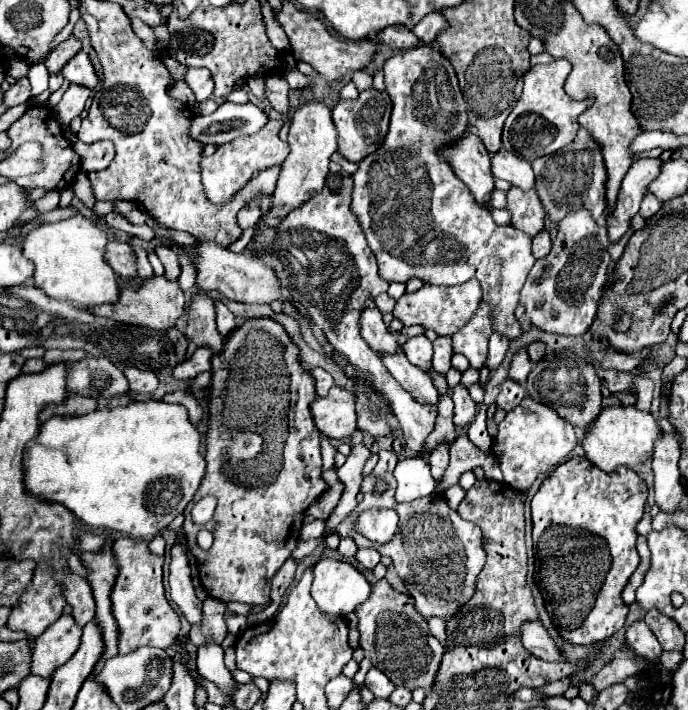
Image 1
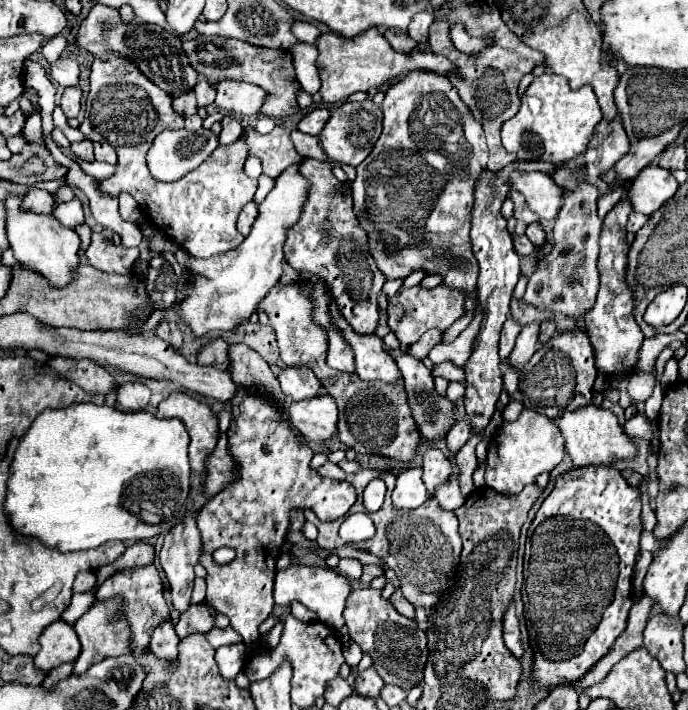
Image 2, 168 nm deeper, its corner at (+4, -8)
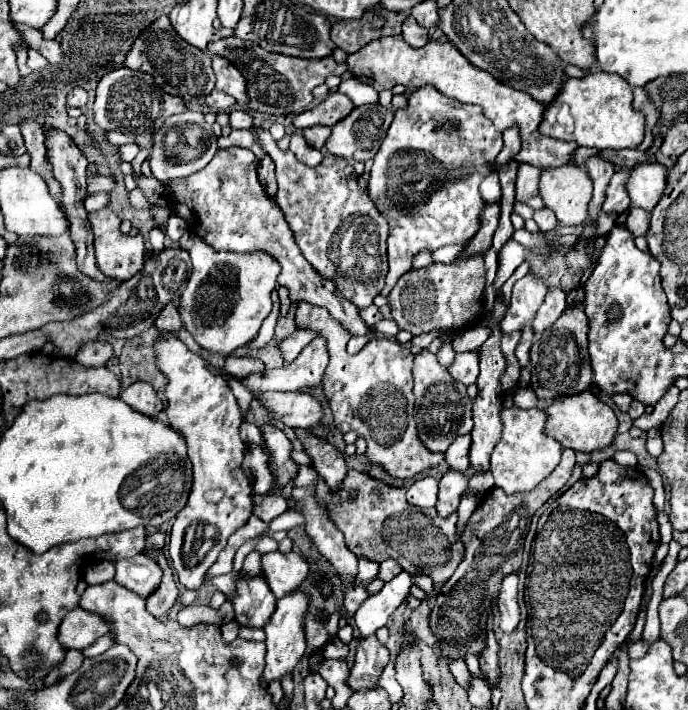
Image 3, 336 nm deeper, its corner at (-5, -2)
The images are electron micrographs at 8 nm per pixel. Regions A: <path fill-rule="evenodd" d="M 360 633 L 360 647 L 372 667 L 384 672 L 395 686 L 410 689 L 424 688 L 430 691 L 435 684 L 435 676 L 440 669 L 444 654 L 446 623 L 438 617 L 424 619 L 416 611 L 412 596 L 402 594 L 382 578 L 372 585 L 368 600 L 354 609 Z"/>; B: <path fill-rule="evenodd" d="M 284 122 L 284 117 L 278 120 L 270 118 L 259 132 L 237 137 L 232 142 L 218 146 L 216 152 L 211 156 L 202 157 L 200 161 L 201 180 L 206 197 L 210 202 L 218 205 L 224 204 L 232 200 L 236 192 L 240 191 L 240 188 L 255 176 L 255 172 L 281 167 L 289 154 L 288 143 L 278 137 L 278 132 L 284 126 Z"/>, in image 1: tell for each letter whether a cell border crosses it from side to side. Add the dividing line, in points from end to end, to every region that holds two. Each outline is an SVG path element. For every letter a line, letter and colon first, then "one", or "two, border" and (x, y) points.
A: two, border (427, 619), (429, 631), (444, 645)
B: one

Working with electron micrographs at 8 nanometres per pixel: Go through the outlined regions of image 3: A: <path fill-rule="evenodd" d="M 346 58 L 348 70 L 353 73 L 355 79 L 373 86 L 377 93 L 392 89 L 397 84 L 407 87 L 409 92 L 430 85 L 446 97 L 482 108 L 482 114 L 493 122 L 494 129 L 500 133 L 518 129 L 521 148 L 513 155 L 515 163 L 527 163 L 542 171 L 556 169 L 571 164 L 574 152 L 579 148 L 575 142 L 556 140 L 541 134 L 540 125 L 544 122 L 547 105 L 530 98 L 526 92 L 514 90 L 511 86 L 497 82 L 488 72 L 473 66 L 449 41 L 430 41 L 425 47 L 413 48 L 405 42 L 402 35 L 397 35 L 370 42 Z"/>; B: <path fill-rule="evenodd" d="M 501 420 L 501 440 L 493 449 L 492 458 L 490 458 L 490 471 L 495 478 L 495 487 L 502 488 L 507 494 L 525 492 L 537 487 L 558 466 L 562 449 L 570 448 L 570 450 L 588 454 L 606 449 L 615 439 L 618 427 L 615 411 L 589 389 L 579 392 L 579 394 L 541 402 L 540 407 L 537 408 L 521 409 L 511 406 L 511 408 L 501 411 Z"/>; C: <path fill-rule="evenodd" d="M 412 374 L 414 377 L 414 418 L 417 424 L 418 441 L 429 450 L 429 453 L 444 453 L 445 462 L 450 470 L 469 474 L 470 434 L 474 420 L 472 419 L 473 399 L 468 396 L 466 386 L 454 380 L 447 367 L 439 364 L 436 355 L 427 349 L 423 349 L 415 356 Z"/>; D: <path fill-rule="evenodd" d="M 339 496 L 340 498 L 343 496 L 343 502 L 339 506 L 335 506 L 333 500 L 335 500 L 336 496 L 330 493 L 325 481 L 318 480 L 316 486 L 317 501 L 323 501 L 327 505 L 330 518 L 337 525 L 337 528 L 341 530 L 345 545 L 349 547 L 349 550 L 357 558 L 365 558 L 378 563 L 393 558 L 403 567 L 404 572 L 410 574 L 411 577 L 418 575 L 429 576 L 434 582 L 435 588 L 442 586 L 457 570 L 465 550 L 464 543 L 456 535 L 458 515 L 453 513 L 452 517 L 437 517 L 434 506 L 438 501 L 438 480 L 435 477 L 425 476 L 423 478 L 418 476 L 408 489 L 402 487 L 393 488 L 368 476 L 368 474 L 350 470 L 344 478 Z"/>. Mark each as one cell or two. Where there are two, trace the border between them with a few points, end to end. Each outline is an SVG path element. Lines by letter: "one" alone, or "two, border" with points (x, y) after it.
A: one
B: two, border (539, 408), (545, 414), (545, 423), (542, 430), (562, 448)
C: two, border (469, 435), (458, 436), (444, 453)
D: two, border (407, 489), (405, 497), (410, 503), (418, 508), (433, 507)

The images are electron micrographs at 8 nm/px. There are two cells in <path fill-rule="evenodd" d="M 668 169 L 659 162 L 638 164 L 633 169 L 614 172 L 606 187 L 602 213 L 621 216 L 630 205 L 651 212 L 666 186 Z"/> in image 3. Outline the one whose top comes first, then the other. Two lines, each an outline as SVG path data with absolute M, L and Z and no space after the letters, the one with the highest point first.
M659 162L638 164L630 169L625 186L630 205L650 213L664 192L667 172L668 169Z
M630 169L614 172L609 186L606 187L604 202L601 205L602 213L610 216L621 216L630 207L630 198L626 194L626 179Z

